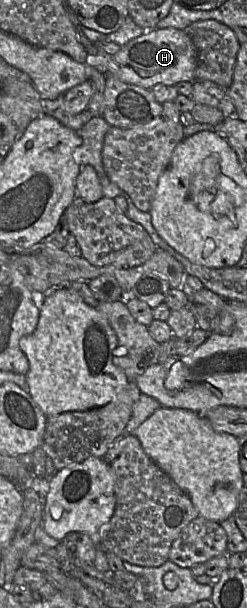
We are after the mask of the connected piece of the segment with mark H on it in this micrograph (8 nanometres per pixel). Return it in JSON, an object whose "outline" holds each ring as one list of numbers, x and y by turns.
{"outline":[[177,28,146,30,143,35,122,46,112,58,117,66,116,77,118,79,145,89,151,89,156,84,174,86,182,81,193,83,196,80,197,51,195,45,191,37,184,30]]}

